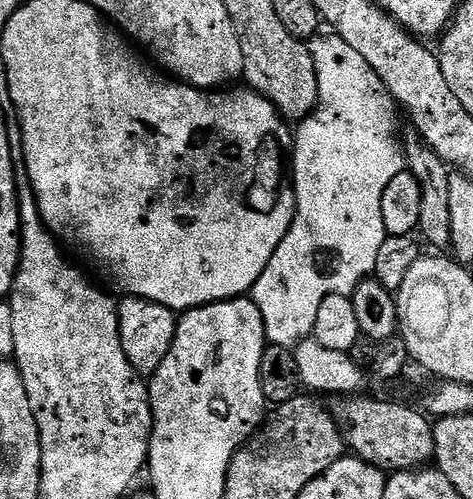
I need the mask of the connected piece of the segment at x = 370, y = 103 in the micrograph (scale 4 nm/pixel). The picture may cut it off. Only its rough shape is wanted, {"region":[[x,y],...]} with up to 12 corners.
{"region":[[344,39],[309,42],[292,227],[252,299],[294,349],[350,297],[407,168],[400,109]]}

